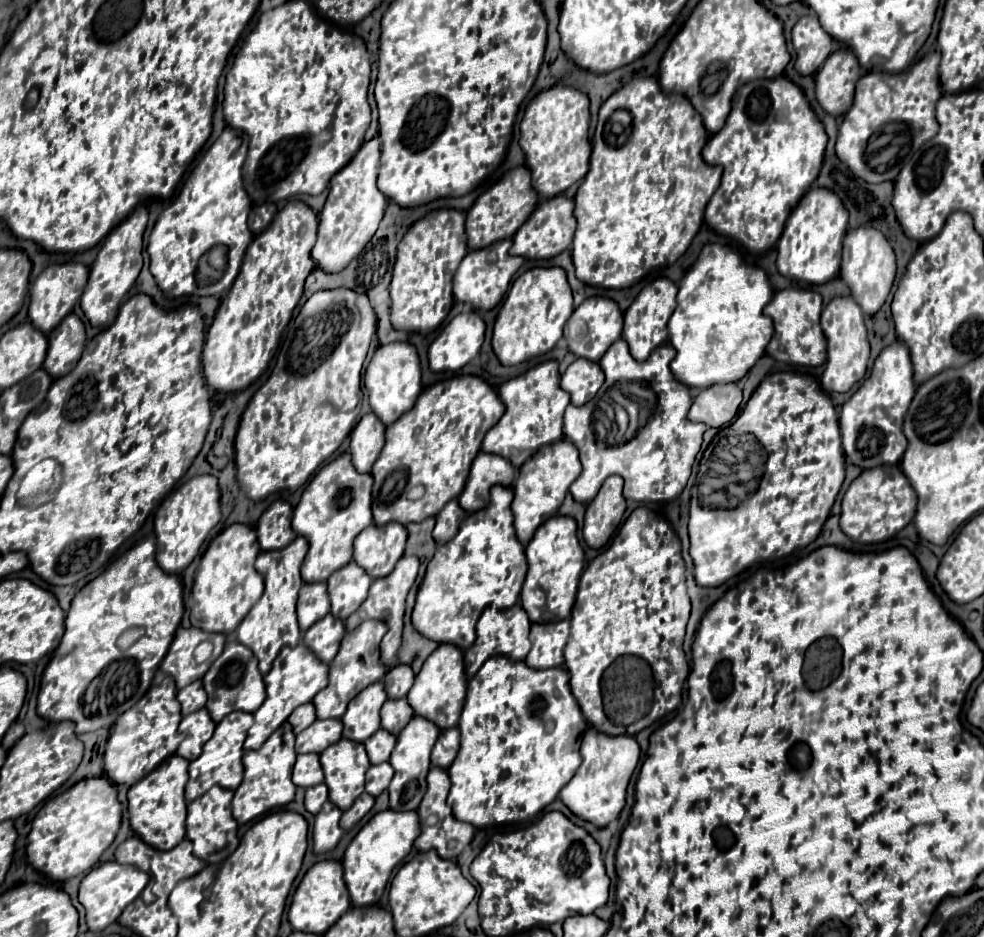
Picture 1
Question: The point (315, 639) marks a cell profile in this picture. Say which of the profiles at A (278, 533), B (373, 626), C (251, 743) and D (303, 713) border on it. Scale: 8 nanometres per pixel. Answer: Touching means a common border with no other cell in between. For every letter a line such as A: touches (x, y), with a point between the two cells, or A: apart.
A: apart
B: touches (339, 647)
C: touches (313, 653)
D: apart

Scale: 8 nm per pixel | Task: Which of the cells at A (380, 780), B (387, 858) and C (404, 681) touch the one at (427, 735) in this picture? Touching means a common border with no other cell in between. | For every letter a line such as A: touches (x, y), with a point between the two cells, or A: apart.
A: touches (393, 773)
B: touches (402, 810)
C: apart

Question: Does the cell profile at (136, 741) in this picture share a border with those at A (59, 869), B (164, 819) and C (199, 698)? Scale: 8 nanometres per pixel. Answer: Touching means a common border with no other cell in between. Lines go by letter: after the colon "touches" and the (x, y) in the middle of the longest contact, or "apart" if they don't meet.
A: touches (109, 779)
B: touches (153, 769)
C: touches (179, 702)

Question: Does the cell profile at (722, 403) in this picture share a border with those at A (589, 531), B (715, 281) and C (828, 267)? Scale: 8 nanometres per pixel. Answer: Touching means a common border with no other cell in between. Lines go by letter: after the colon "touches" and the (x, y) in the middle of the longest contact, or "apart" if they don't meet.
A: apart
B: touches (717, 383)
C: apart

